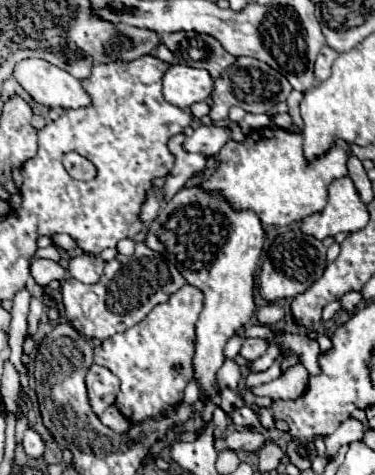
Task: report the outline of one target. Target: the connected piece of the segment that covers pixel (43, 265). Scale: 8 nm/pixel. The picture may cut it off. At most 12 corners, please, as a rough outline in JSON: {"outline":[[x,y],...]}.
{"outline":[[32,260],[30,274],[40,286],[64,280],[66,270],[54,260]]}

